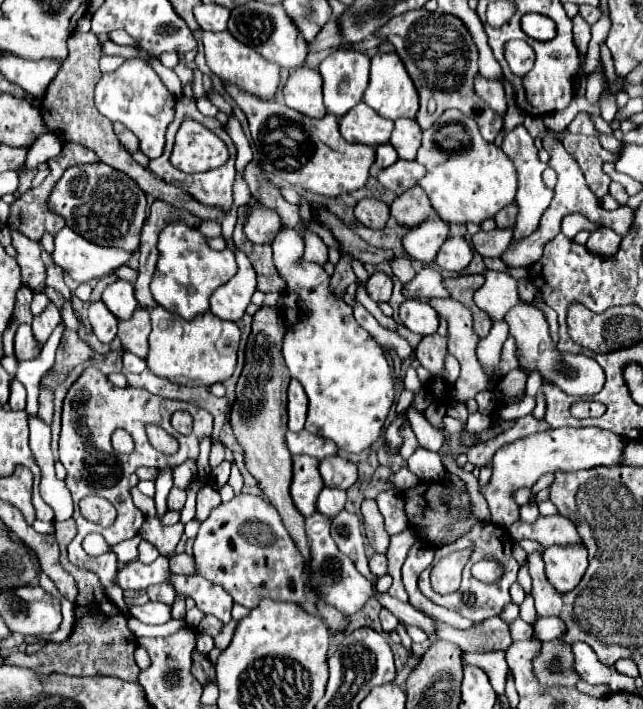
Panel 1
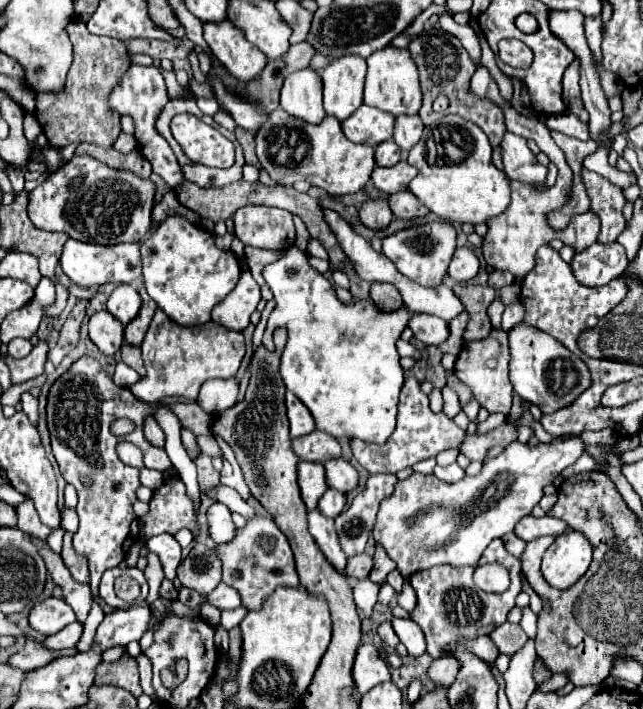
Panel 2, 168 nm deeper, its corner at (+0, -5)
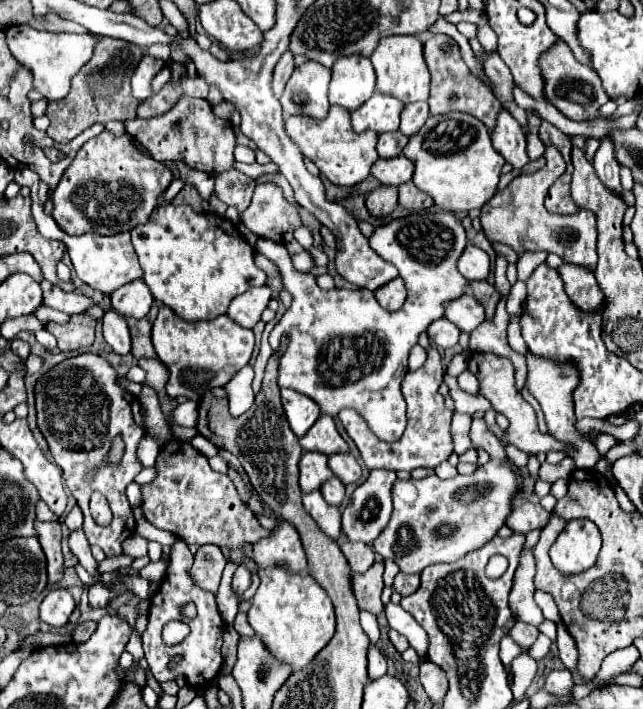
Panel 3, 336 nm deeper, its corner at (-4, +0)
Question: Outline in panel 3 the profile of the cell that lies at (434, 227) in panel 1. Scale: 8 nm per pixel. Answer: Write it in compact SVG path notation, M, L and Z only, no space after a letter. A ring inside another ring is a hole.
M431 211L431 213L409 213L401 219L391 221L389 225L377 227L375 233L369 237L369 243L383 259L391 261L399 269L399 275L403 275L405 287L409 287L405 305L399 311L393 311L393 313L385 311L377 303L373 293L367 289L323 291L315 281L317 277L311 273L297 271L291 263L287 249L275 241L259 239L255 245L255 251L263 253L267 259L271 259L277 265L283 281L283 289L293 295L291 307L283 313L283 317L279 319L279 323L273 327L269 335L269 345L277 349L281 335L289 333L289 347L279 359L279 379L277 379L279 387L289 387L293 391L299 391L311 397L321 407L321 413L331 417L337 417L343 409L355 409L381 441L391 443L403 435L403 429L407 423L407 405L403 401L401 381L407 373L409 351L417 343L417 335L423 333L431 321L443 317L443 303L447 299L455 299L463 295L463 287L467 285L467 279L457 271L457 259L461 257L467 245L467 239L465 239L465 229L461 221L453 213Z

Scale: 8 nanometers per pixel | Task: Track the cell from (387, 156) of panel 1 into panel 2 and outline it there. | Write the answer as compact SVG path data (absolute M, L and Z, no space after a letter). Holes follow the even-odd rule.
M393 140L381 142L377 146L377 150L375 150L377 166L395 166L401 158L403 158L403 152L401 152L401 148Z

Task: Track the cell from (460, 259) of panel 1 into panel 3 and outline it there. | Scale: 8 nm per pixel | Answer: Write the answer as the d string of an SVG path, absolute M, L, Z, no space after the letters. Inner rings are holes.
M467 245L463 255L459 257L457 267L467 281L483 281L489 275L489 257L483 249L475 245Z

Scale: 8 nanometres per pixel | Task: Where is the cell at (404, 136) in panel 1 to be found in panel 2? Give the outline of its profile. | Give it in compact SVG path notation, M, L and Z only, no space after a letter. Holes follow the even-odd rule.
M417 114L415 116L397 116L393 138L405 152L411 150L419 142L421 132L423 132L423 122Z

